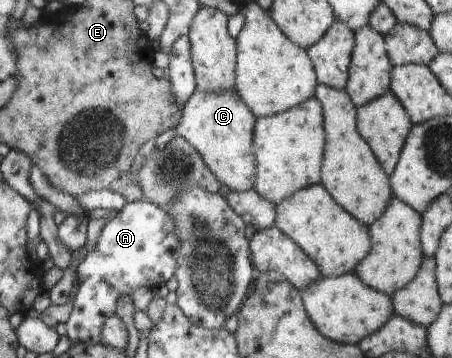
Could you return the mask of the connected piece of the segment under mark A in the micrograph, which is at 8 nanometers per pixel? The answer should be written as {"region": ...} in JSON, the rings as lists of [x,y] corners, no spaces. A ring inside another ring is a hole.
{"region":[[[144,198],[128,201],[115,218],[107,221],[94,250],[87,252],[75,270],[78,272],[78,290],[72,300],[72,312],[65,322],[66,336],[70,342],[101,342],[104,318],[114,314],[118,296],[132,295],[136,288],[156,290],[164,286],[176,270],[178,248],[180,242],[176,236],[176,224],[165,209]]]}

